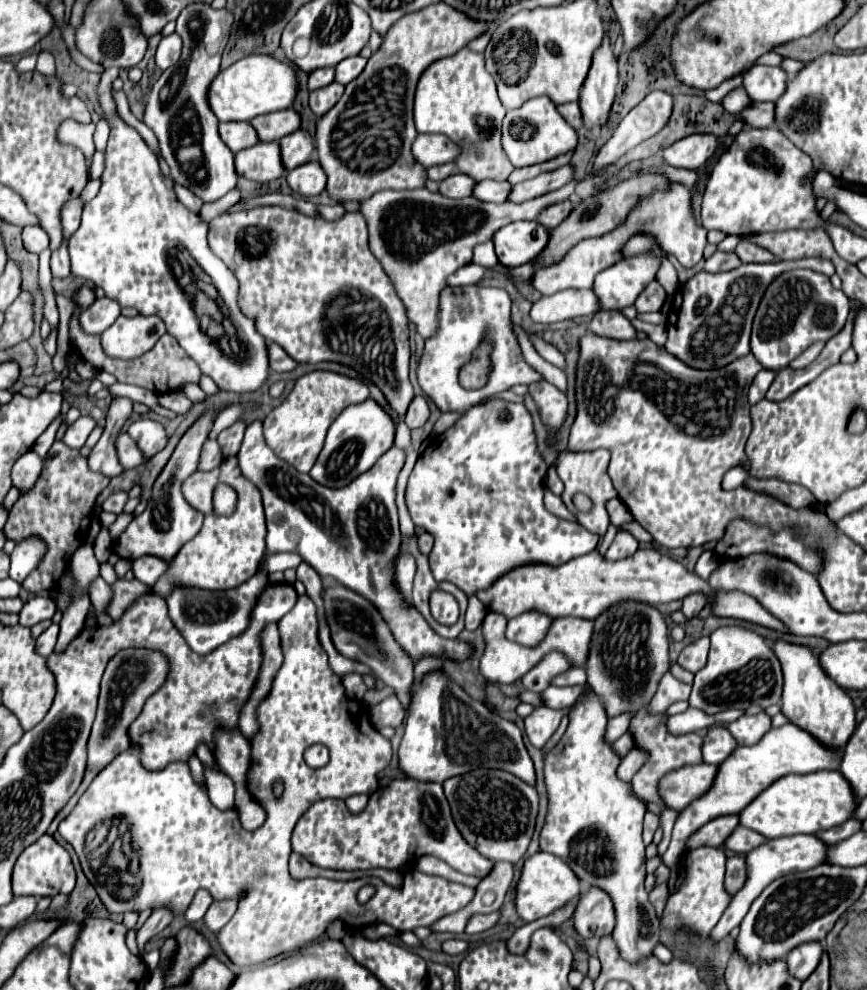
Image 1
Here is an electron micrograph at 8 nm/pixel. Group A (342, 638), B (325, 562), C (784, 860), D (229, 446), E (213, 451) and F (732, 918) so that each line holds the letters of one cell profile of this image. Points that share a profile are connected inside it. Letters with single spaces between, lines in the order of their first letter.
A
B
C F
D
E

